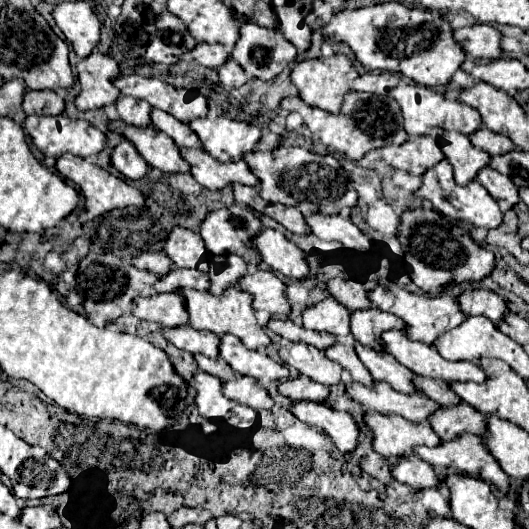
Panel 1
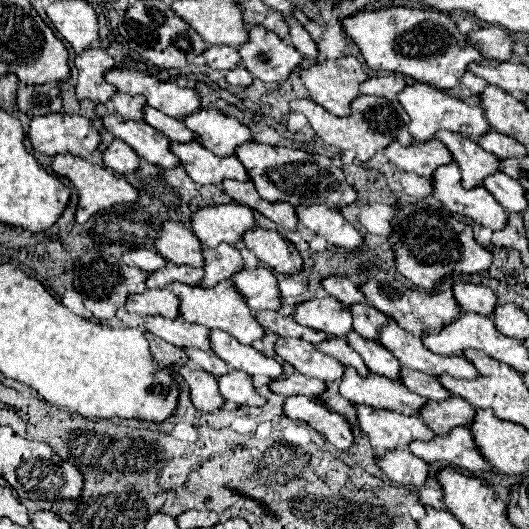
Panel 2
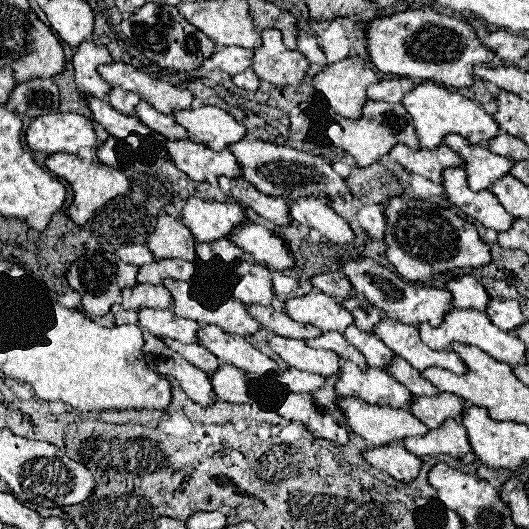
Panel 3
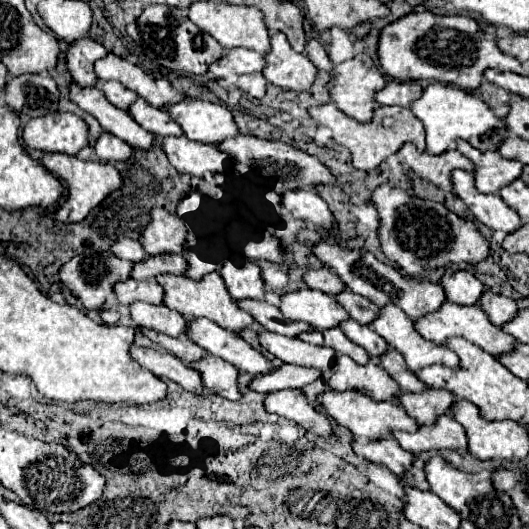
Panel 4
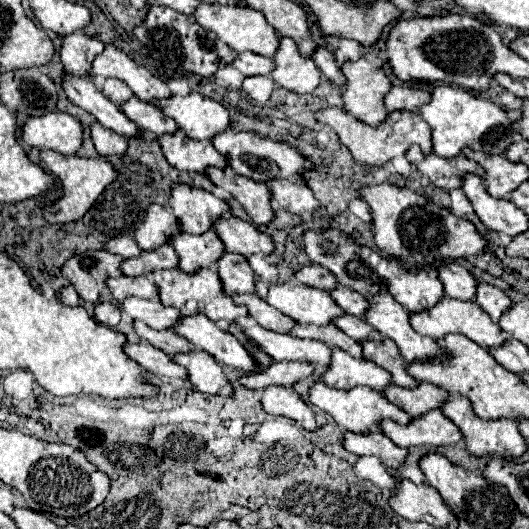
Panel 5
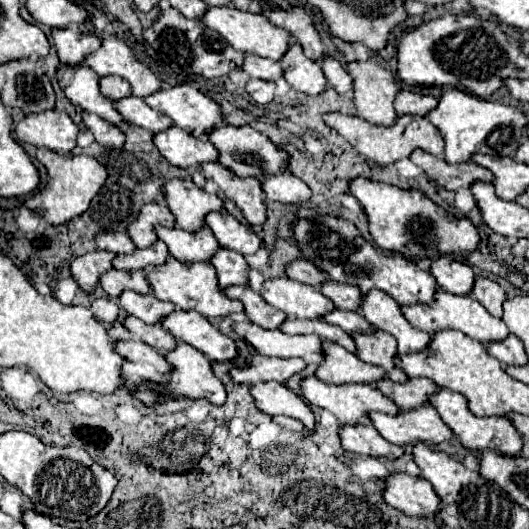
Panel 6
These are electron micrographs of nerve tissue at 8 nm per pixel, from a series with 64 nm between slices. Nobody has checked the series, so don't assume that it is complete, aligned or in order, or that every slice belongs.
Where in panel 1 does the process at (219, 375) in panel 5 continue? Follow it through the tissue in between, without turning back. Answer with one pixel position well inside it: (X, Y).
(246, 390)

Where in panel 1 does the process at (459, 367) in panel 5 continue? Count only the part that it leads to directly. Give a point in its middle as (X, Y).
(504, 394)

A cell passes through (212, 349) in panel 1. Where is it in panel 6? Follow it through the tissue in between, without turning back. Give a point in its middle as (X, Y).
(144, 307)

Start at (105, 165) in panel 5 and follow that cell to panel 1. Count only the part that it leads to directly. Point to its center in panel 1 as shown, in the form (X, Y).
(104, 193)

